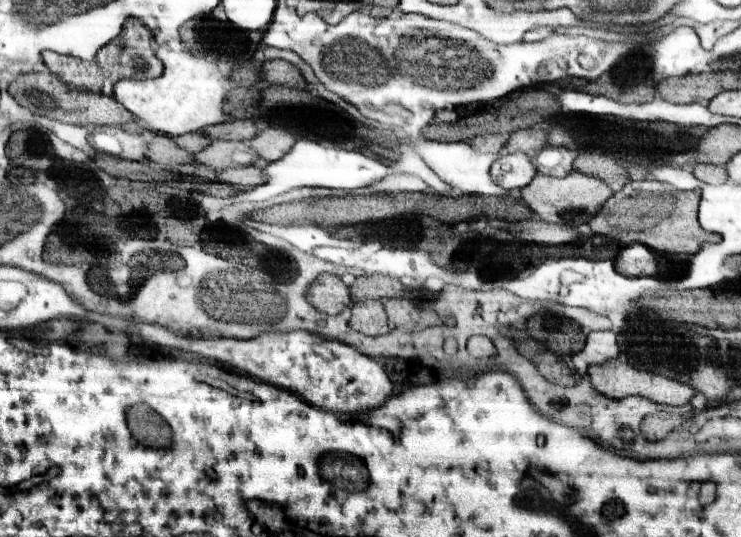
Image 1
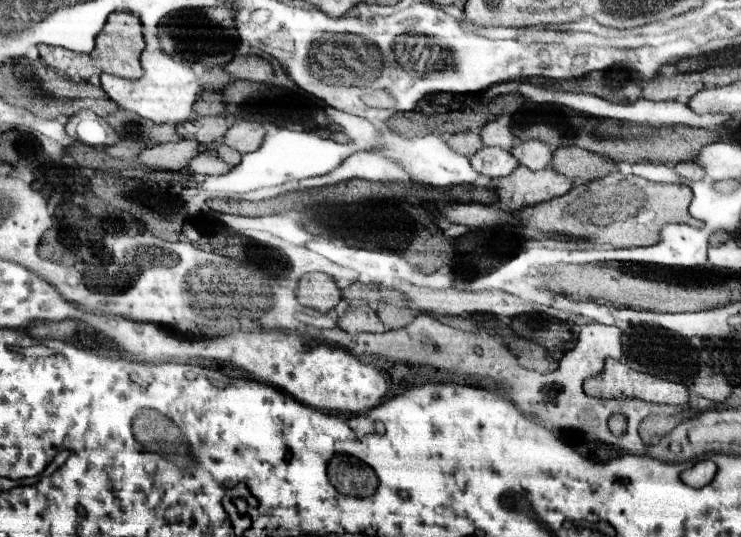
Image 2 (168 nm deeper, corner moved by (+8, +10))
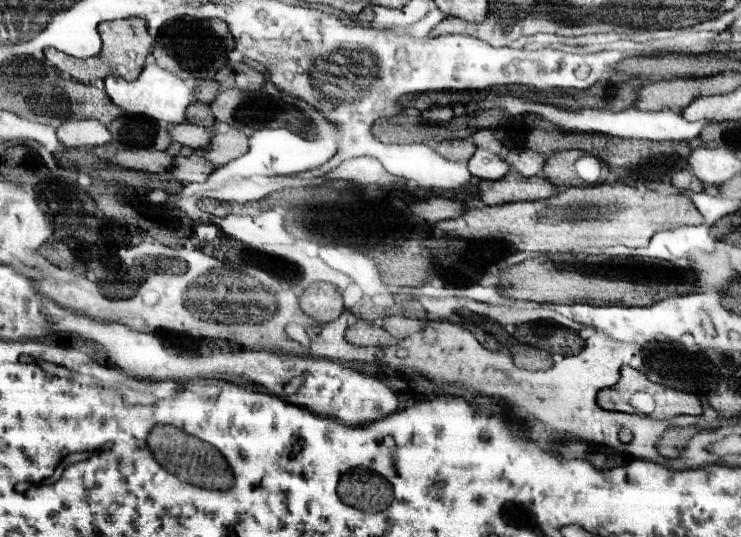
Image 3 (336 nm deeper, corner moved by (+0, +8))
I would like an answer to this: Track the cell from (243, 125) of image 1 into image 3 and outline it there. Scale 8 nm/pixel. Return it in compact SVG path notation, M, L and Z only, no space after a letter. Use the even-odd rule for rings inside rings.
M182 122L182 124L176 124L176 126L170 126L170 136L172 140L180 142L182 146L190 146L194 150L202 150L210 144L214 132L210 128L204 128L204 126L196 126L196 124L190 124L190 122Z

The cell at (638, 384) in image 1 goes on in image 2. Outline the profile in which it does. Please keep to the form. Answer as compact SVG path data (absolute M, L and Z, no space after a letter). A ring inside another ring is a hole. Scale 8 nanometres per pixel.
M606 360L604 370L594 376L588 378L584 382L584 392L588 396L596 396L596 398L638 398L638 400L646 400L646 402L654 402L654 404L686 404L688 402L688 388L678 384L678 382L670 382L670 380L662 380L650 374L642 374L632 370L628 364L620 362L620 360Z

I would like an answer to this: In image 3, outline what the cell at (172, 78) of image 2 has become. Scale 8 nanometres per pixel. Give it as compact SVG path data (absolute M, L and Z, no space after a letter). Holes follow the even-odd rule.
M148 62L138 80L128 82L118 76L108 76L104 80L106 92L110 100L120 106L128 114L142 114L150 116L164 124L180 124L186 120L186 108L196 100L196 82L194 80L182 80L170 70L160 68L156 62Z

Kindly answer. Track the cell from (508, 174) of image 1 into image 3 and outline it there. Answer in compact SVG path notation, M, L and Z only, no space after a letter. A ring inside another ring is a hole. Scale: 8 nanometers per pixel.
M478 148L476 154L468 162L468 170L472 176L482 178L482 180L496 180L504 178L510 172L510 164L504 162L500 156L496 156L490 150Z

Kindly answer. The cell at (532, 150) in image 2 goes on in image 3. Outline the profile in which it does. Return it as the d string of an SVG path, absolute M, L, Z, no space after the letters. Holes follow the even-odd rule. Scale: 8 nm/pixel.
M520 150L520 152L510 152L506 156L506 162L510 162L510 168L524 174L524 176L536 176L542 172L546 158L534 150Z

